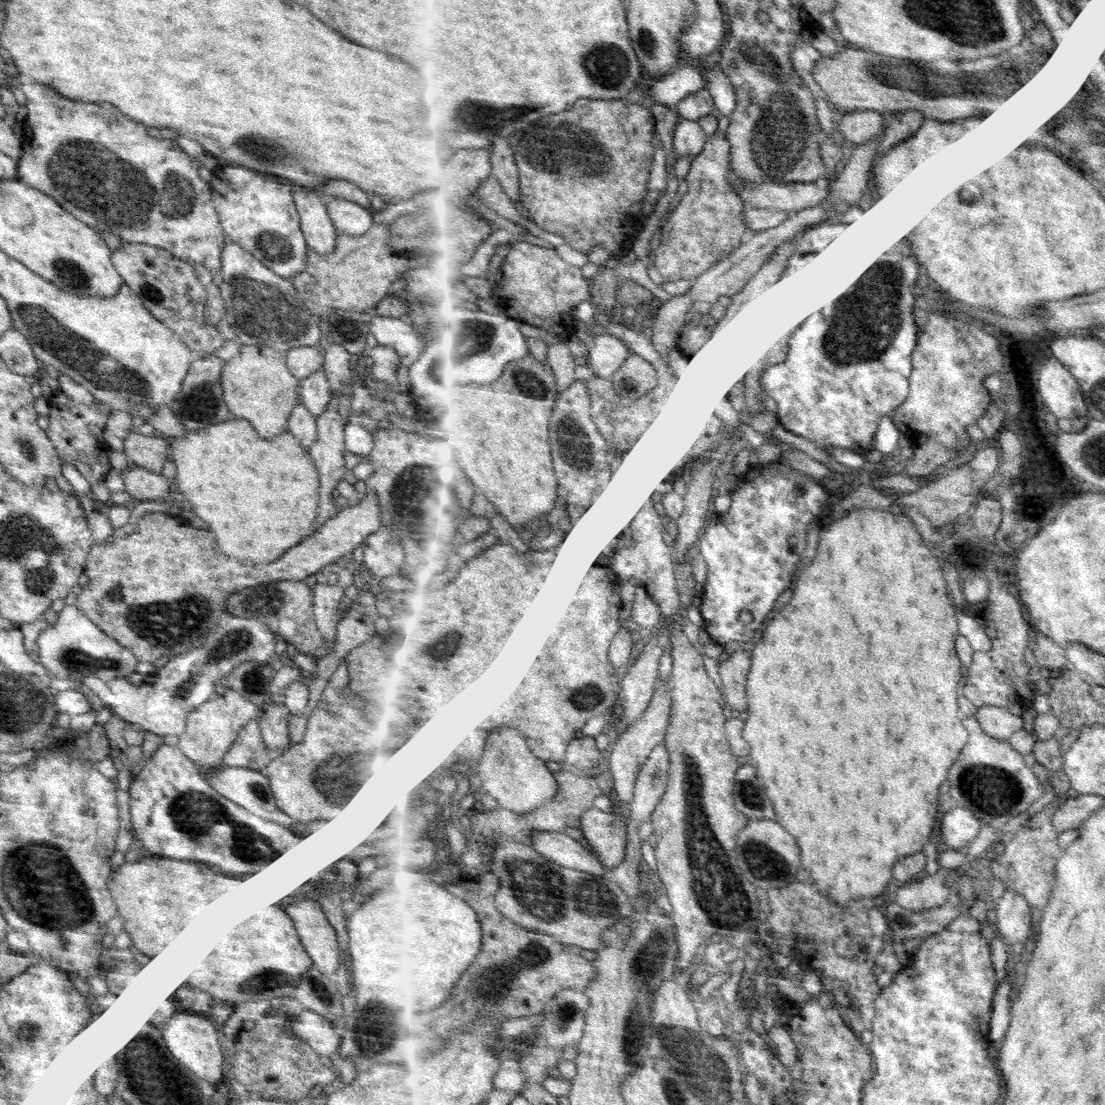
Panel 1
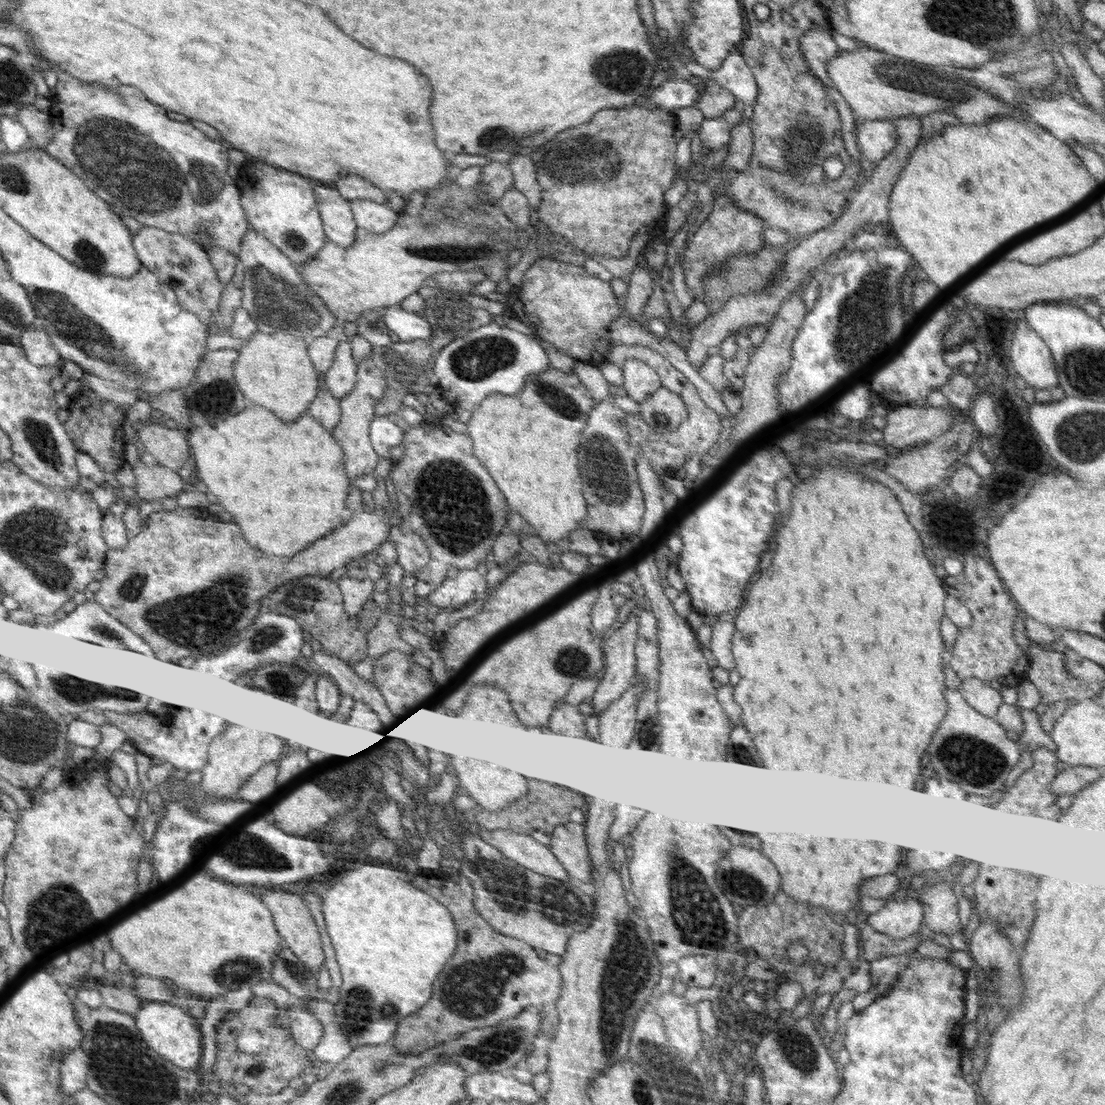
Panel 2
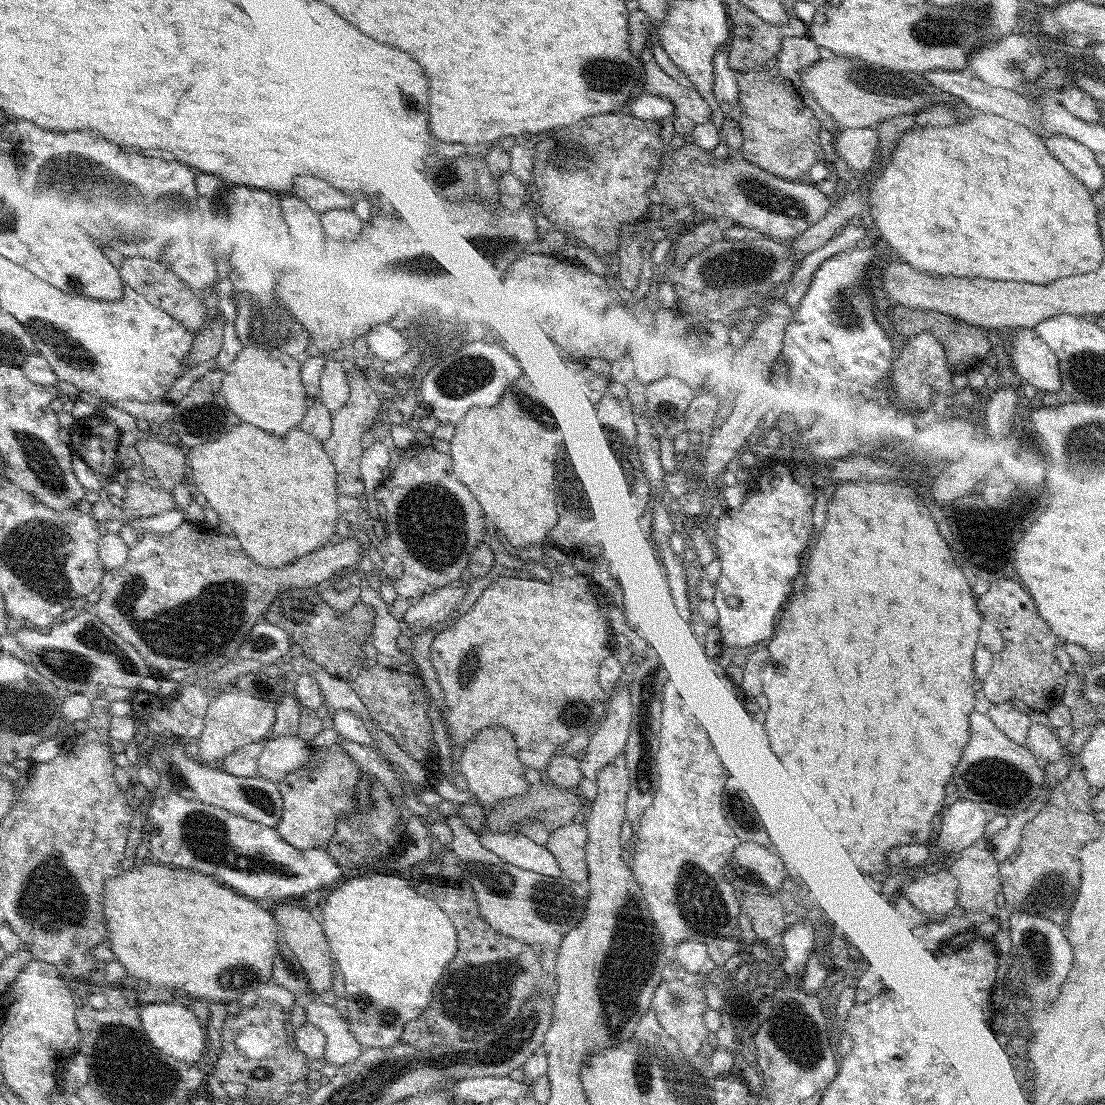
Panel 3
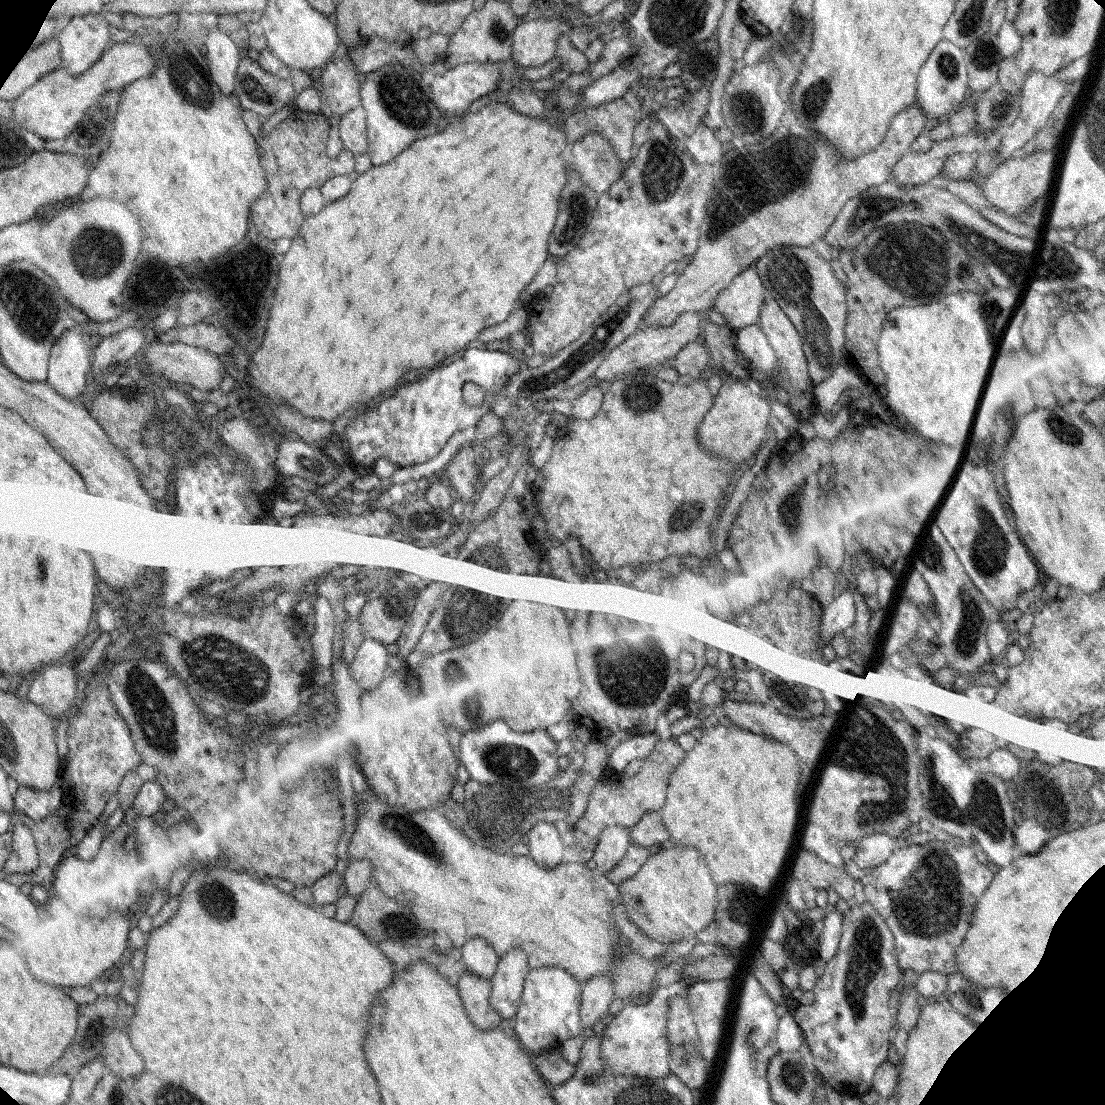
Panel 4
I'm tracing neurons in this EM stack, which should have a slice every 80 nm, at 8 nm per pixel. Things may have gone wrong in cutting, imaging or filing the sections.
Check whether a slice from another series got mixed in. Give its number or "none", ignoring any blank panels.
none

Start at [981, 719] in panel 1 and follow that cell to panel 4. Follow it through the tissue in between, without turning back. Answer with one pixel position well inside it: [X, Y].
[353, 128]

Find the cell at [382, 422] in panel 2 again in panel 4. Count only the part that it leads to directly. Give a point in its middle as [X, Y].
[639, 746]

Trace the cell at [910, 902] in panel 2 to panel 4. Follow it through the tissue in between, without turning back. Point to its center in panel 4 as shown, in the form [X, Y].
[534, 40]

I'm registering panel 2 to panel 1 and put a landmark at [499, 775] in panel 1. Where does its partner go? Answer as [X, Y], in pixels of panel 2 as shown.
[474, 775]

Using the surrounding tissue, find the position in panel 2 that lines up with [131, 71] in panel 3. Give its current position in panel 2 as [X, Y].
[170, 34]

